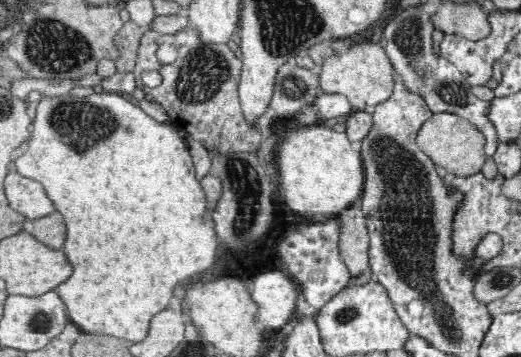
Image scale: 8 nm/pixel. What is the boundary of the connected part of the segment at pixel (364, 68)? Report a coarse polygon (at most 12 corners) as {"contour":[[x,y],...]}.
{"contour":[[363,40],[321,64],[321,92],[369,112],[392,93],[393,67]]}

